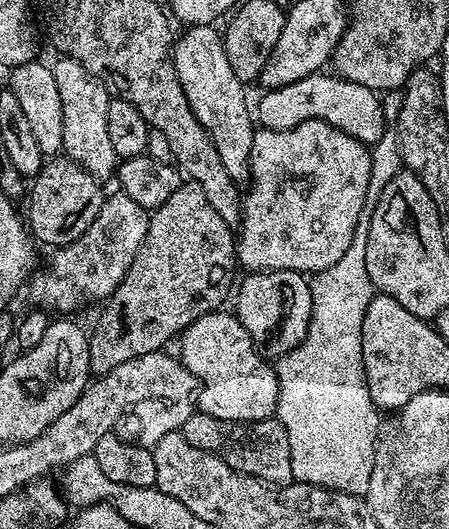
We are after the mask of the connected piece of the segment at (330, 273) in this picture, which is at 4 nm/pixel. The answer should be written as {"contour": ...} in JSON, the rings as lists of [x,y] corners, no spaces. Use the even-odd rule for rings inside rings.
{"contour":[[[387,131],[370,148],[370,187],[366,187],[366,203],[362,207],[362,215],[358,215],[354,239],[350,239],[346,255],[342,255],[342,259],[338,259],[334,267],[323,269],[311,278],[312,314],[306,339],[302,339],[298,347],[291,349],[274,365],[280,388],[275,416],[282,423],[282,427],[286,427],[286,435],[290,435],[293,478],[301,485],[317,485],[355,497],[364,497],[370,487],[370,471],[374,471],[376,436],[380,434],[382,424],[381,410],[377,409],[370,399],[362,363],[362,319],[366,319],[366,307],[374,296],[370,275],[366,271],[366,239],[370,235],[372,209],[378,203],[383,189],[402,169],[400,145],[396,141],[395,132]]]}

